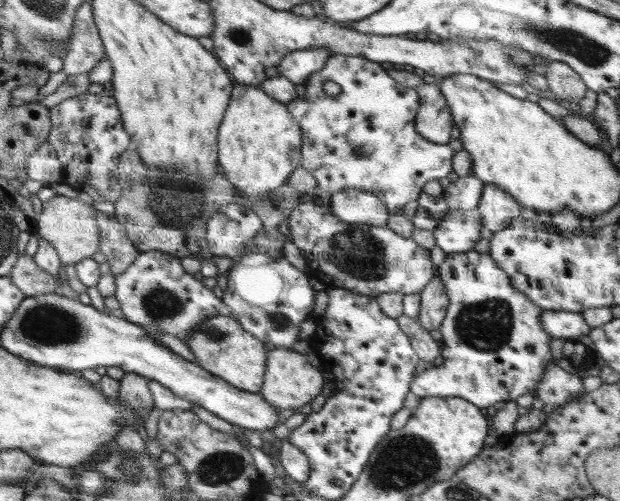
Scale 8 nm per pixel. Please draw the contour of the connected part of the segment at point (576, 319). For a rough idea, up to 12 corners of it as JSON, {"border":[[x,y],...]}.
{"border":[[543,310],[541,321],[556,339],[592,330],[579,312]]}

